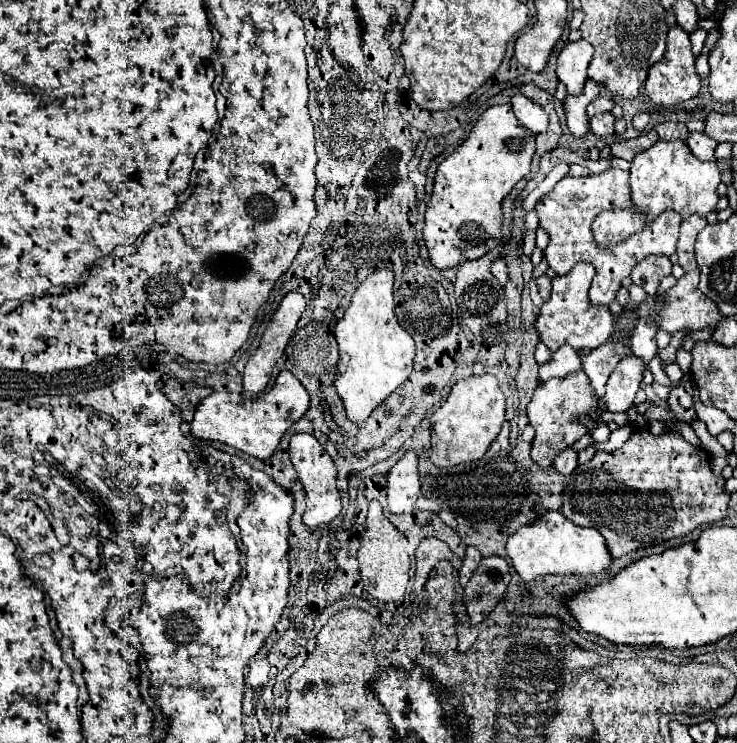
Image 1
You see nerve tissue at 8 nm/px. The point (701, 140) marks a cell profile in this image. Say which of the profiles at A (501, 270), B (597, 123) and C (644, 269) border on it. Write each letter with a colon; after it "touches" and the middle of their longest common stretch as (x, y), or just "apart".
A: apart
B: apart
C: apart

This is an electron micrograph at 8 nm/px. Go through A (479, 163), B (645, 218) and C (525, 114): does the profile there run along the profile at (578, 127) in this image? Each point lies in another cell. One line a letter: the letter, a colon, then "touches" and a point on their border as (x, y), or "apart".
A: apart
B: apart
C: apart

